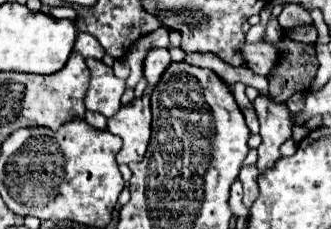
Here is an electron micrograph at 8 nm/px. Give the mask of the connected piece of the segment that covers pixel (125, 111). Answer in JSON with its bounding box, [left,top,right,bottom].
[108,95,150,163]

